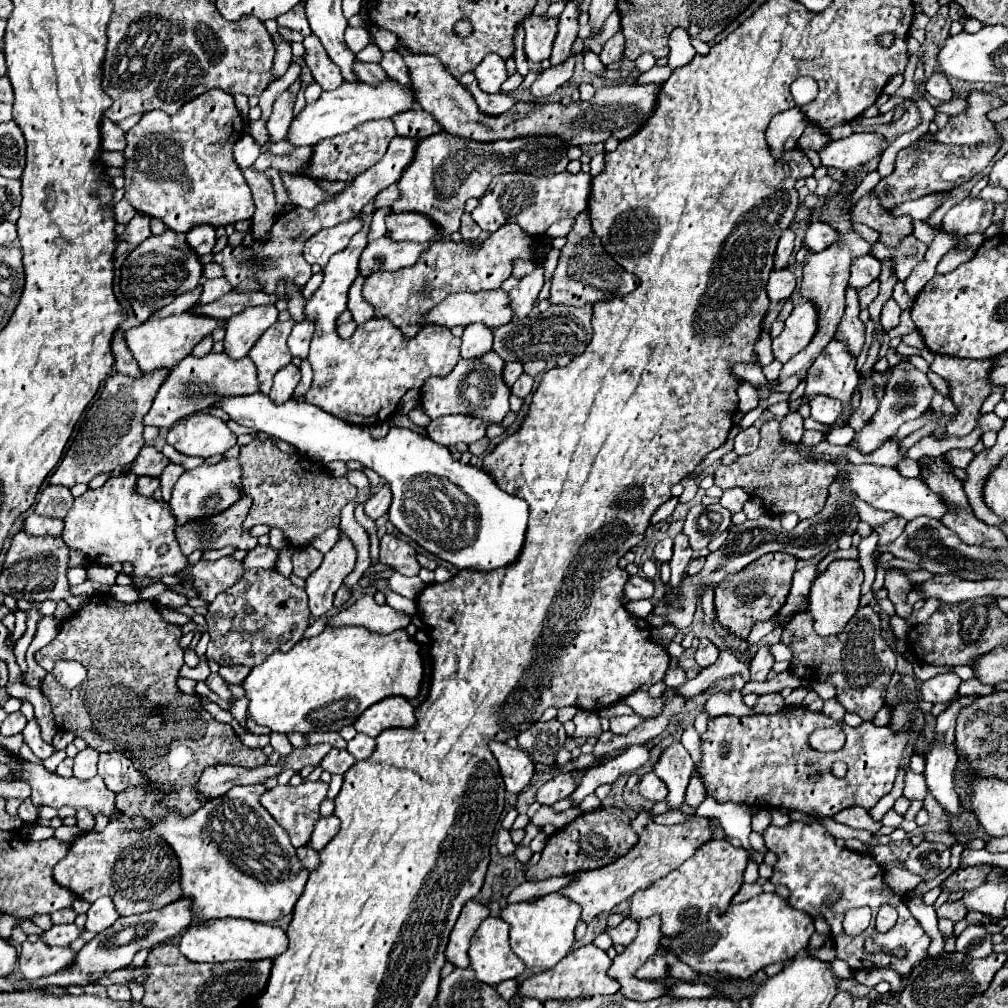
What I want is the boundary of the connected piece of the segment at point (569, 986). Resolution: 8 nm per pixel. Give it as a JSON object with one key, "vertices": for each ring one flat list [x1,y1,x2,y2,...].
{"vertices":[[587,944,581,946,573,952,569,952,563,960,557,962,555,968,549,968,541,974,535,974,531,978,527,978,521,986,519,986,519,996,521,998,537,998,541,1002,545,1000,563,1000,563,998,589,998,595,994,615,994,619,992,619,982,607,976,607,970,611,966,611,958,607,956,605,950,597,948,595,944]]}

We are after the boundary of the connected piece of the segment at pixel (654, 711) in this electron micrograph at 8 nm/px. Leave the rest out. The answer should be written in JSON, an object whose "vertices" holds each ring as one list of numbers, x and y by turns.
{"vertices":[[637,690,637,692,629,694,625,698,625,704,629,704,635,714,639,714,639,716,643,716,647,720,649,718,657,718,663,712,663,706,665,706,663,696,651,698,649,692,643,692,643,690]]}

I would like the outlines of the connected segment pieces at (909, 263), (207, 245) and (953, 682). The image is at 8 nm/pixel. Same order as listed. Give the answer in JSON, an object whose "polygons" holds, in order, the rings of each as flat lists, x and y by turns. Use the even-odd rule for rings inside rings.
{"polygons":[[[913,234,905,240,901,240,901,244,897,248,889,248,885,244,879,244,875,242,869,250,869,254,873,254,877,260,893,260,893,272,899,280,905,280,911,270,921,262,921,258,925,258,925,252,927,252,927,246,917,240]],[[207,224,195,226,187,234,187,244,189,244,189,248,193,248,193,252,197,252,197,256,209,254,215,246,215,228,211,228]],[[955,672,933,676,925,682,921,682,921,698,925,702,931,702,931,704,949,702,957,696,959,684,961,684,961,678]]]}

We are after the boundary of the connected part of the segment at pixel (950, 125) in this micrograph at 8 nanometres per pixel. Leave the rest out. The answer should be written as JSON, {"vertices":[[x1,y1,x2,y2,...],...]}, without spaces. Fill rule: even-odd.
{"vertices":[[973,90,967,96,967,110,961,114,955,114,949,118,949,122,939,128,933,138,943,144,989,144,995,142,997,130,987,120,987,112,993,108,999,108,1005,104,1003,98,989,94,989,92,977,92]]}

